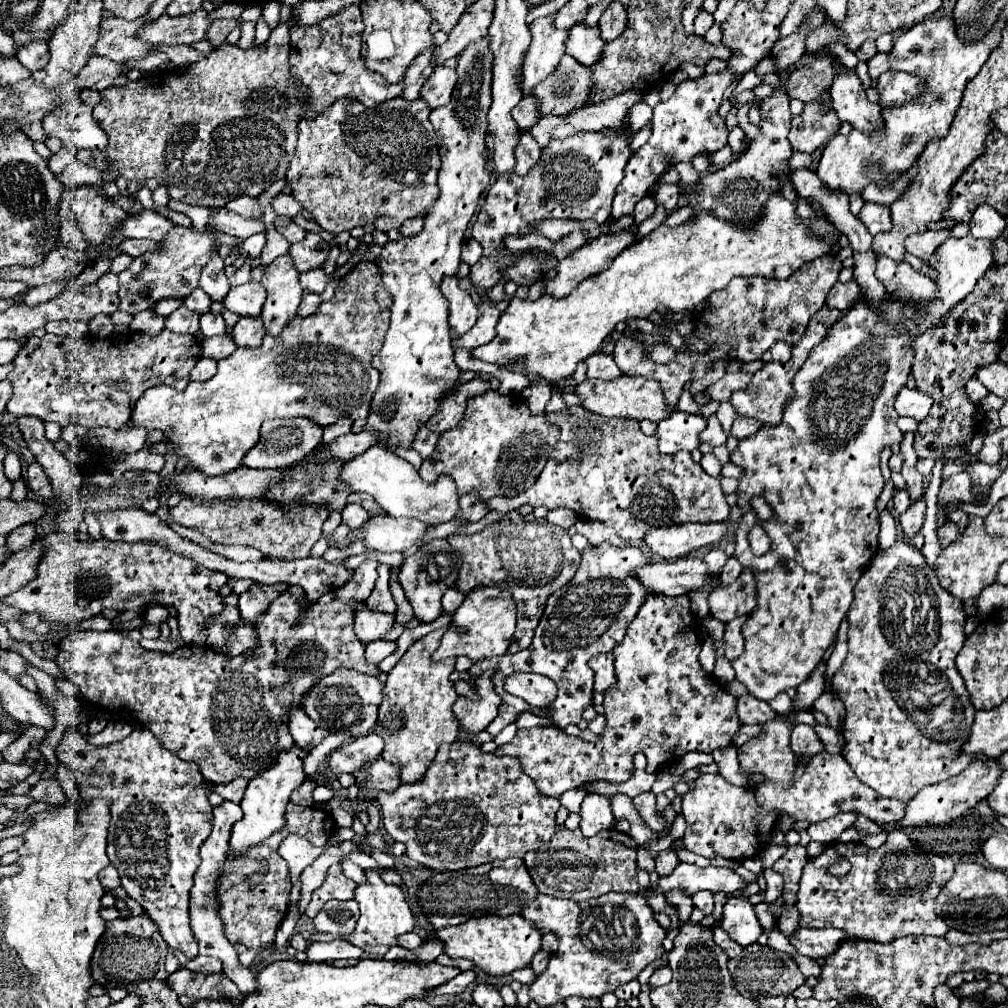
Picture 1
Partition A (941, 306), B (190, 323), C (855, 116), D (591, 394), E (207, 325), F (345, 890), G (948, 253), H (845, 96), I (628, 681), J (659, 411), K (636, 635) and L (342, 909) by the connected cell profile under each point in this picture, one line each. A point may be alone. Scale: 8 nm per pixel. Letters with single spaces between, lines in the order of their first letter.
A G
B
C H
D J
E
F
I K
L

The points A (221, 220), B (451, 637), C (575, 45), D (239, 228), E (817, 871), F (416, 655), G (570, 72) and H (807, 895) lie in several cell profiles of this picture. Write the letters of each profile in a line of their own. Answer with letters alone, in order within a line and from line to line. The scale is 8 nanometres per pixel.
A D
B
C
E H
F
G

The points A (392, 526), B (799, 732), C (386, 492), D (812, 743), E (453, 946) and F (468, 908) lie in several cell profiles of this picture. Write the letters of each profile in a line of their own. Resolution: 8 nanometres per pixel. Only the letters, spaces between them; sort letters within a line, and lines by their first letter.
A
B D
C
E
F

